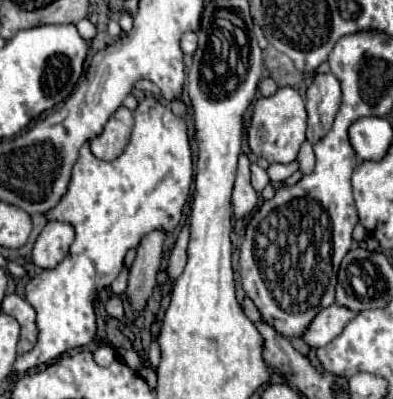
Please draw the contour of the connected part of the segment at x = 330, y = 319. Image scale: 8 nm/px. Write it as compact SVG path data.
M330 305L314 317L314 321L304 333L304 341L310 347L324 347L330 341L334 341L342 333L346 323L352 321L354 317L356 313L352 309L346 309L342 305Z

